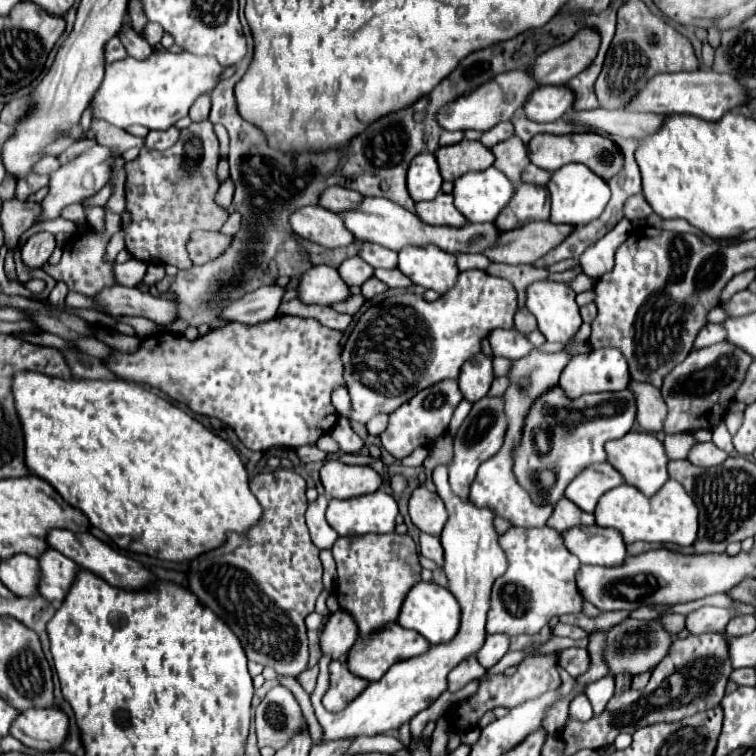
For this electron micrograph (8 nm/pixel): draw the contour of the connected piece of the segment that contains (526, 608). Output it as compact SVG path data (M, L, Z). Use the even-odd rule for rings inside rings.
M510 527L502 535L502 549L508 557L508 571L496 579L492 587L492 601L486 631L506 635L536 635L552 617L564 613L582 613L582 595L576 589L574 575L580 567L576 555L572 555L558 531L550 527L520 529Z

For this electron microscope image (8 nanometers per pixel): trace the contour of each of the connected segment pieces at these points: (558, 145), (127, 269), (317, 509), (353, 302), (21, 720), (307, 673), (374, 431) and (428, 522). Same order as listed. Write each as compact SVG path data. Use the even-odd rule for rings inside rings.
M572 133L572 135L536 135L530 139L528 143L528 155L530 161L546 171L556 171L566 163L582 163L588 169L592 169L598 177L602 177L604 181L608 181L610 177L614 177L620 169L622 169L622 153L620 149L608 139L602 137L598 133Z
M130 259L130 261L126 261L126 263L116 263L114 265L114 281L118 283L118 285L126 285L126 287L130 287L130 285L138 285L140 281L142 281L142 277L144 277L144 273L146 273L146 263L142 263L142 261L136 261L136 259Z
M320 495L314 503L308 505L306 511L306 523L312 535L312 541L318 549L332 549L334 541L338 539L338 533L334 533L334 529L326 523L326 507L328 507L328 499L326 495Z
M352 295L350 299L346 299L346 301L342 301L342 303L336 303L336 305L332 305L336 311L340 311L340 313L350 313L350 315L356 315L358 311L360 311L360 307L364 305L364 297L362 295Z
M58 707L22 711L18 719L14 719L10 735L26 747L52 751L68 737L68 717Z
M315 665L313 668L306 669L297 677L298 682L309 695L314 691L318 674L319 666Z
M376 415L366 423L370 435L380 435L386 429L386 425L388 425L388 415Z
M422 485L410 495L410 519L422 533L438 537L448 519L448 513L442 499Z

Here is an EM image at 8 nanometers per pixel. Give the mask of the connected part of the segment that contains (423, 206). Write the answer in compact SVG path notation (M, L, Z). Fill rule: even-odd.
M438 193L432 201L416 203L416 215L428 225L462 227L466 223L464 215L458 213L458 209L454 207L452 195L446 195L446 193Z

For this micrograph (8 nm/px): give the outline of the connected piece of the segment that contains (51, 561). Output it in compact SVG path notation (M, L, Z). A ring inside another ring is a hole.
M48 549L40 557L40 595L58 609L62 599L66 599L66 591L70 589L70 583L74 583L76 573L78 565L72 559L56 549Z

